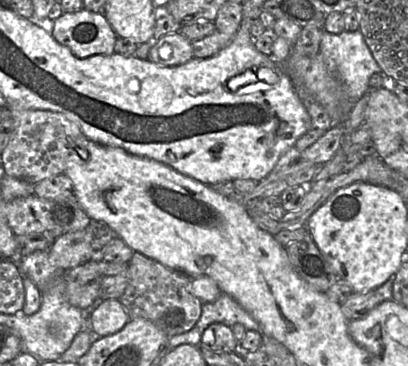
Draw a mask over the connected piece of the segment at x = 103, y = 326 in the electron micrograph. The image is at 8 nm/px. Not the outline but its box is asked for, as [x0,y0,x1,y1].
[89,299,130,337]

